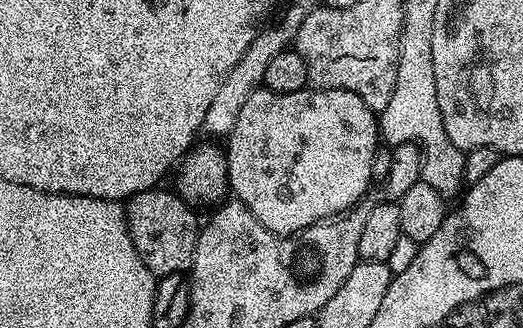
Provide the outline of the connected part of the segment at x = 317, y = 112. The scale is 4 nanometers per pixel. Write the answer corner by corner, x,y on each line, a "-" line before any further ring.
260,86
249,94
249,98
245,98
245,106
241,106
241,114
237,114
237,122
226,137
227,183
234,199
240,200
251,211
253,218
261,222
261,226
265,226
278,237
294,236
302,233
304,228
313,226
319,220
328,220
331,216
338,216
339,213
356,207
362,201
359,199
366,194
367,187
371,184
371,176
373,177
375,172
375,154
380,144
381,133
376,113
372,112
369,106
365,106
365,102
357,98
357,94
336,88
312,90
310,87
291,94
281,94

